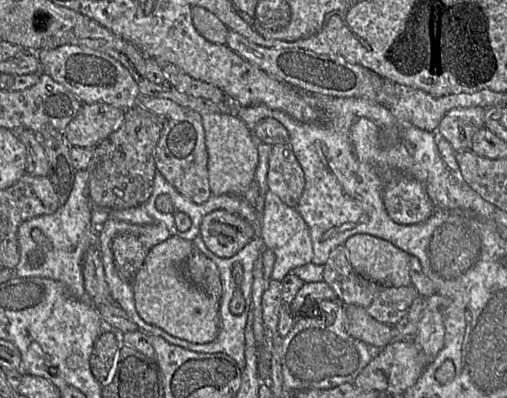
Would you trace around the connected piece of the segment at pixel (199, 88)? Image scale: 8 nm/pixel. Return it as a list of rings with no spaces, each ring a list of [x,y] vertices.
[[[163,64],[162,72],[165,83],[174,87],[180,93],[207,99],[214,103],[224,103],[228,99],[219,88],[192,78],[172,64]]]

